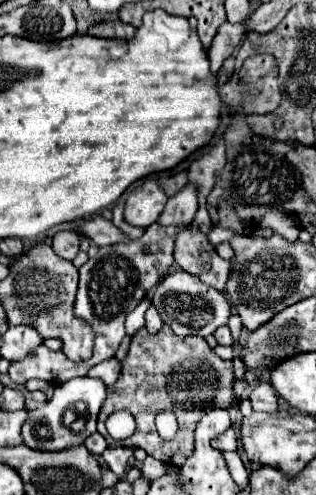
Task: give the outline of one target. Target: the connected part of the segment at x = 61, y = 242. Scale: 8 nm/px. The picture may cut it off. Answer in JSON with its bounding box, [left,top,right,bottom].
[52,230,80,260]

